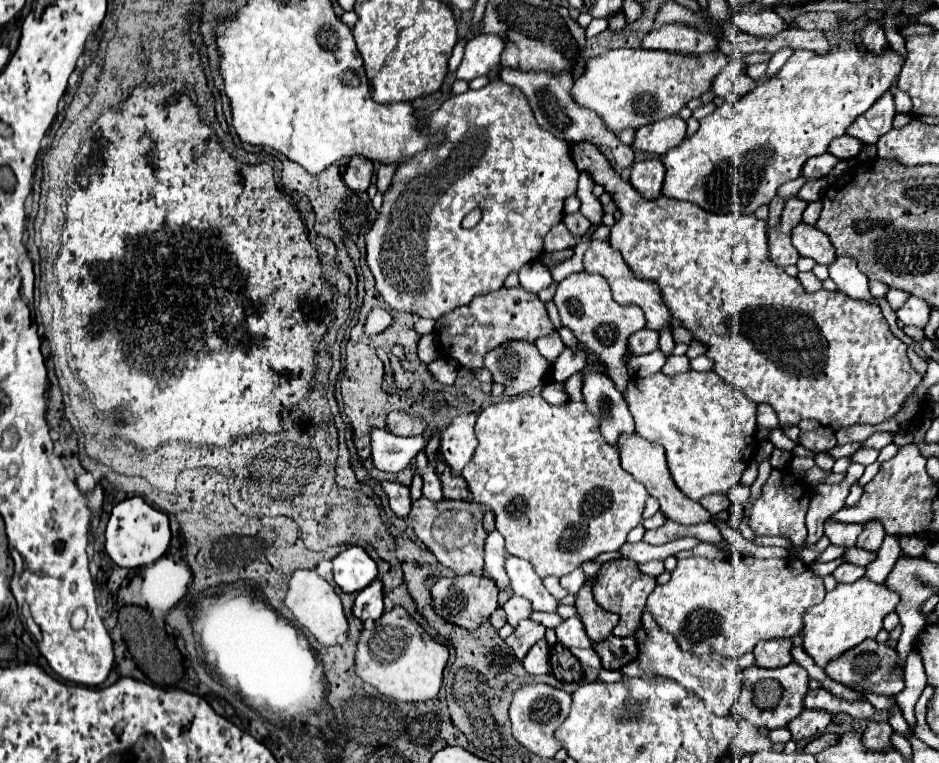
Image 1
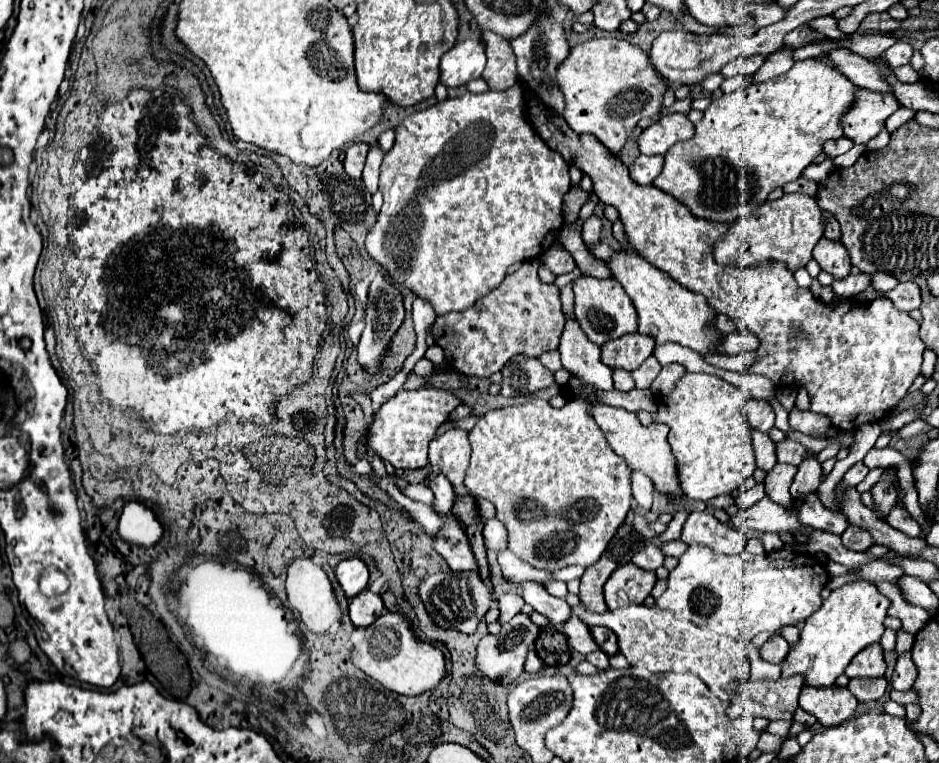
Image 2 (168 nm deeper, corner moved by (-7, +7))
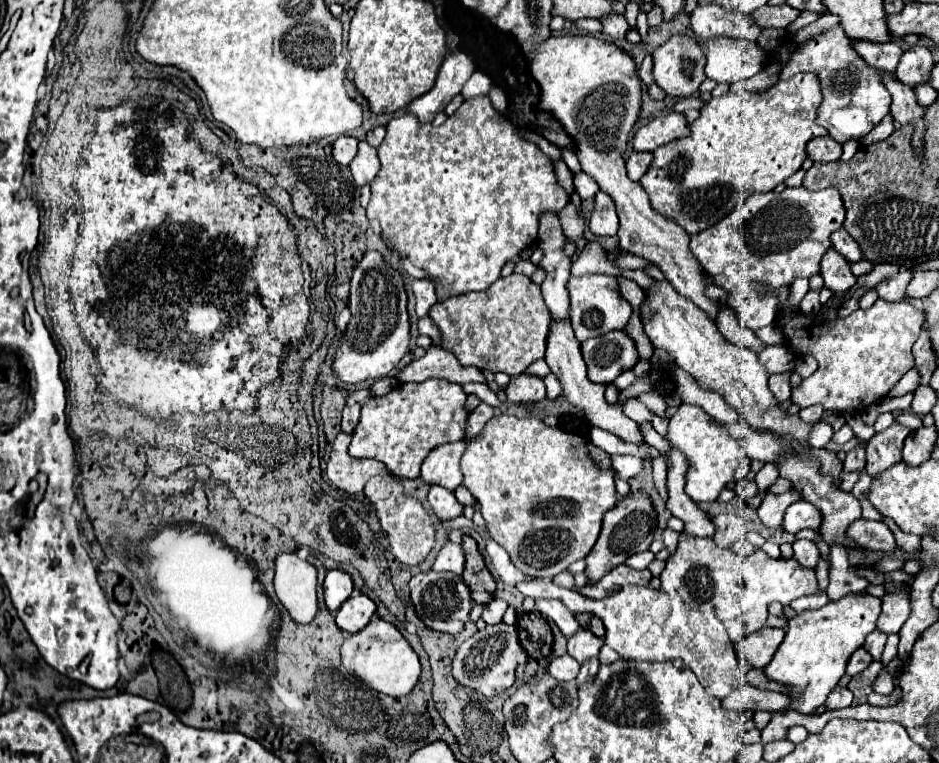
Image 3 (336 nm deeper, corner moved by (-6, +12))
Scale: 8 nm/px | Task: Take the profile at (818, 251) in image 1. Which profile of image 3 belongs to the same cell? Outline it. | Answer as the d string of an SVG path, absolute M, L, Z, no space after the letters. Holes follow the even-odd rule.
M829 248L821 258L821 276L825 280L825 286L833 290L835 294L847 292L855 284L855 276L851 272L851 264L835 252L835 248Z

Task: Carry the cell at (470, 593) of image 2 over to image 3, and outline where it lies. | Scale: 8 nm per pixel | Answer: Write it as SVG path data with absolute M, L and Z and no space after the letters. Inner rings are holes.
M419 572L417 576L411 578L409 582L411 590L411 600L415 606L417 616L427 624L431 630L447 632L447 634L459 634L469 620L469 612L473 608L471 600L471 590L463 582L459 574L453 572Z

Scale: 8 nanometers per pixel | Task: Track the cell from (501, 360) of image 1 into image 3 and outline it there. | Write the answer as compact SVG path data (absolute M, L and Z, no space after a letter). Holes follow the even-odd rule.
M523 372L519 376L511 376L505 392L509 402L541 402L545 398L545 384L543 378Z

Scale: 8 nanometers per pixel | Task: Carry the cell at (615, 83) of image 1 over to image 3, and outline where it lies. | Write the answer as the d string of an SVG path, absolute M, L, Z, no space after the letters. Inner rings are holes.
M591 34L551 36L543 48L533 52L531 74L541 88L539 108L559 118L567 134L573 136L577 144L577 158L583 172L599 184L601 192L613 198L621 222L617 232L619 246L659 266L681 296L689 298L715 318L719 306L705 296L703 268L689 252L689 234L679 224L659 216L651 208L643 186L629 180L625 172L623 152L627 136L641 112L641 80L637 78L633 56L627 50Z

